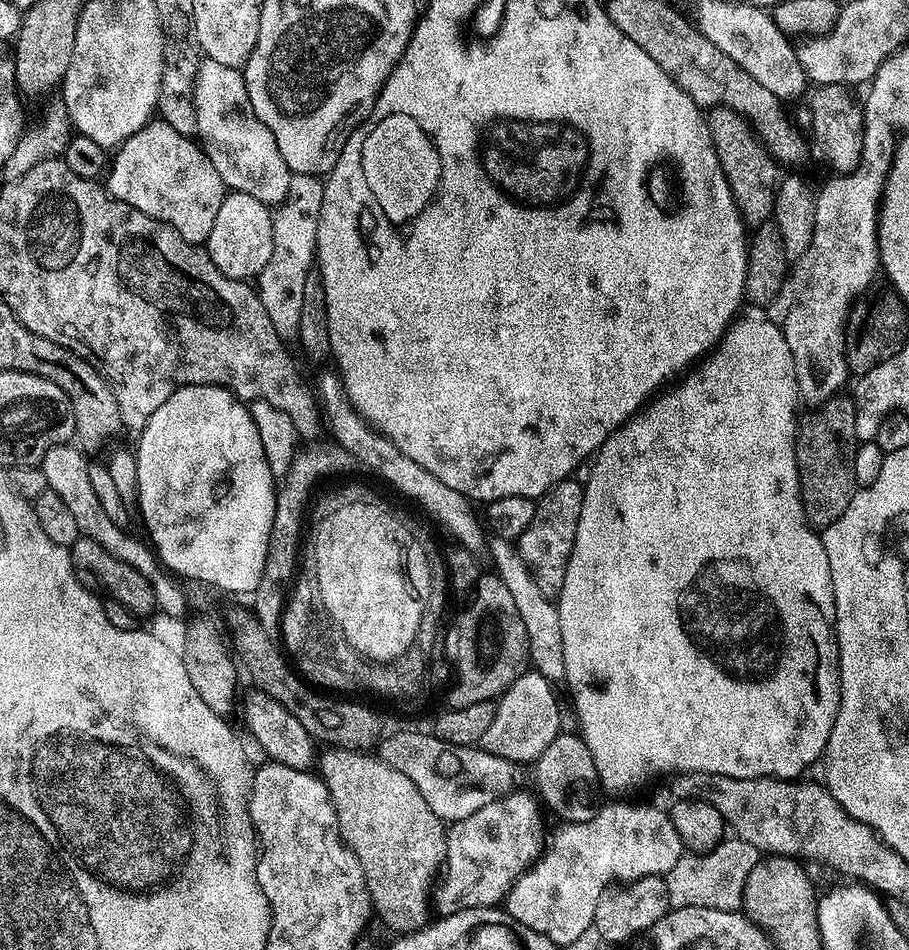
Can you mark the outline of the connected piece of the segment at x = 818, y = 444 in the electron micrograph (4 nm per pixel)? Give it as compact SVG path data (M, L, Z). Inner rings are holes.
M837 394L829 400L824 400L815 405L811 410L799 417L796 425L796 465L798 466L798 478L800 479L800 501L804 507L804 513L809 524L817 530L823 530L838 522L850 506L850 498L858 491L858 485L854 478L854 458L858 441L854 430L854 418L856 417L856 401L851 395Z

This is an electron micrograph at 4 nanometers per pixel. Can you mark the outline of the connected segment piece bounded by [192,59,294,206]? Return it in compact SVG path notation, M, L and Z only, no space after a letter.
M205 59L196 75L196 88L192 91L192 101L198 118L196 136L210 162L214 162L214 170L218 170L225 189L250 194L267 206L283 204L288 196L294 173L286 166L282 154L278 154L278 142L274 142L274 134L270 134L270 130L266 130L266 126L262 126L262 122L254 114L250 98L246 94L243 71Z

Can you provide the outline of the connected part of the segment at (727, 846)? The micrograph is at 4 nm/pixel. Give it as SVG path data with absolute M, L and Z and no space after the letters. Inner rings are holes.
M725 838L709 852L684 854L664 876L666 894L672 908L702 906L713 910L737 911L744 902L746 878L762 858L760 849L739 838Z

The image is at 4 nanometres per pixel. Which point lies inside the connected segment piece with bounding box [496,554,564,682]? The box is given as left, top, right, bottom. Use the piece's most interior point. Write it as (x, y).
(539, 614)

